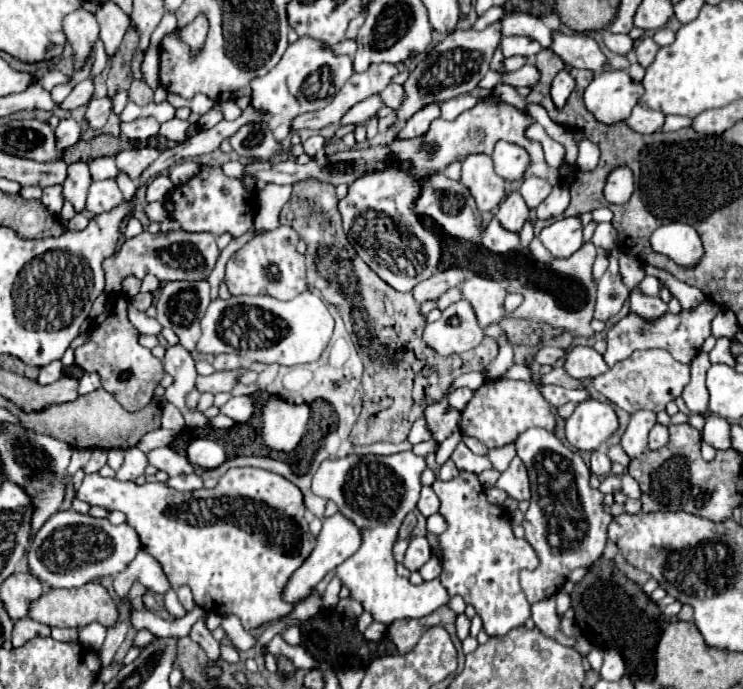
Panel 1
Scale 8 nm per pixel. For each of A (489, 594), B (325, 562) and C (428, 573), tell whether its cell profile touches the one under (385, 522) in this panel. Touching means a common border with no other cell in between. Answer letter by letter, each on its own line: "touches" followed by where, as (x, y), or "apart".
A: touches (444, 587)
B: touches (360, 535)
C: touches (431, 579)

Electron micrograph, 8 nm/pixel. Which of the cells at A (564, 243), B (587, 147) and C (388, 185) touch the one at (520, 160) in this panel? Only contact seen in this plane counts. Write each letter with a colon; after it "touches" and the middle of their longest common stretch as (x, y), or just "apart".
A: apart
B: apart
C: touches (518, 145)

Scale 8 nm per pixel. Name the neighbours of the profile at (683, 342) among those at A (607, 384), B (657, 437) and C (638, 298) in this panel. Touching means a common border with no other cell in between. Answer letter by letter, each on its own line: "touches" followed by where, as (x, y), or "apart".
A: touches (652, 349)
B: apart
C: touches (645, 317)

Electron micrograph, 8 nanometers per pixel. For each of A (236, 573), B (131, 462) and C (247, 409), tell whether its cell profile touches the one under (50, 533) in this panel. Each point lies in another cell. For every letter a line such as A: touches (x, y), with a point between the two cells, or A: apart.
A: touches (136, 533)
B: apart
C: apart

